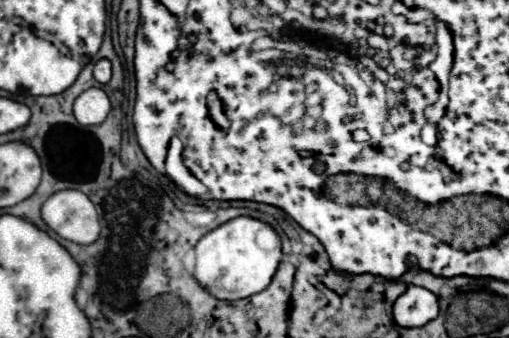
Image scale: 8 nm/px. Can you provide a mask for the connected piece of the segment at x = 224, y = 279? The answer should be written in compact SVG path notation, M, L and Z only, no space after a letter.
M238 216L208 232L196 244L194 252L196 252L194 268L196 282L204 290L208 290L214 298L226 302L248 298L264 290L272 282L272 276L282 260L280 238L272 230L272 226L248 216Z

